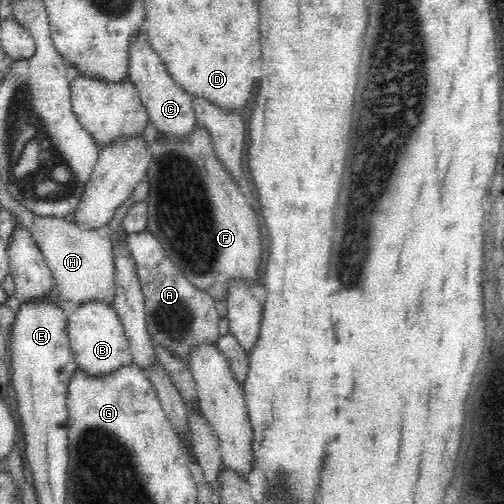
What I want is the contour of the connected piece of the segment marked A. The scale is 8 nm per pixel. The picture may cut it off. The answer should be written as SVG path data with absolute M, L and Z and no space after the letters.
M149 231L136 232L126 238L126 245L130 257L134 259L136 265L136 276L144 296L146 324L148 334L152 337L154 345L158 345L176 357L180 357L186 368L189 368L189 358L191 352L200 345L216 345L220 338L218 331L218 319L220 315L216 311L215 301L206 291L196 288L190 281L178 270L178 267L168 258L165 248L160 241Z

